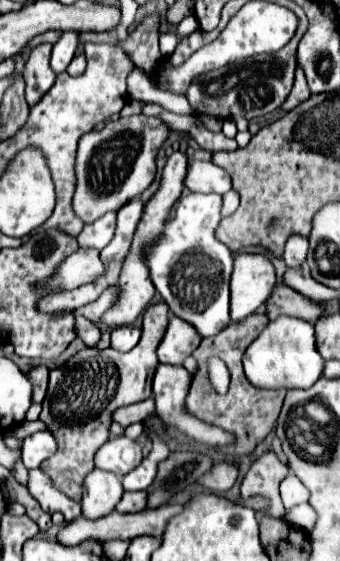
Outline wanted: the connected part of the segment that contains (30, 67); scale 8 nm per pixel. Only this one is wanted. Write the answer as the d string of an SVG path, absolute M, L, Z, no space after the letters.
M40 43L30 51L30 57L24 67L24 81L26 81L26 101L34 107L42 95L54 85L56 73L50 69L50 43Z

